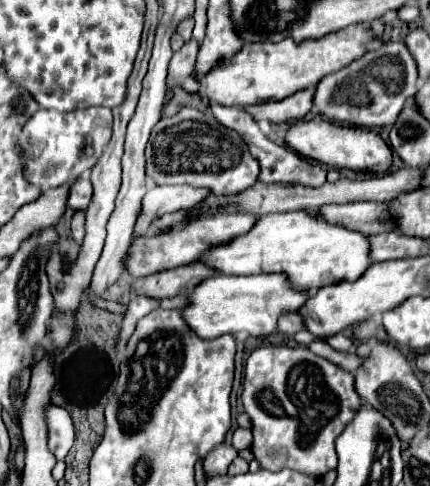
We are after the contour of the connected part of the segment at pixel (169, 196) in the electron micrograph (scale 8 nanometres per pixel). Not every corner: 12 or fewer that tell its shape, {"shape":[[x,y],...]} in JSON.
{"shape":[[150,186],[134,236],[144,236],[152,218],[192,208],[212,192],[194,186]]}

